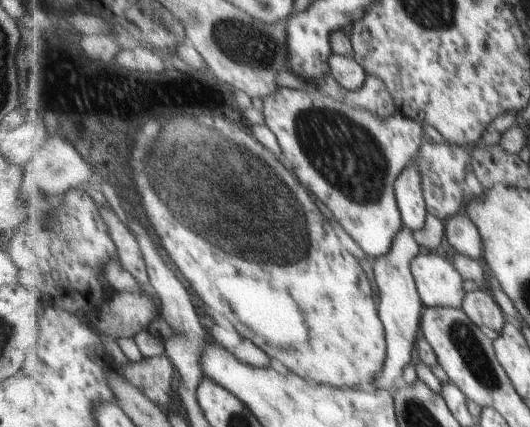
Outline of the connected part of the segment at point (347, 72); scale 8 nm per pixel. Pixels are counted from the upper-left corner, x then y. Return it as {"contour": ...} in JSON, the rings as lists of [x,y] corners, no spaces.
{"contour":[[[333,52],[329,61],[331,73],[342,87],[349,91],[363,89],[369,75],[354,56],[344,57]]]}

